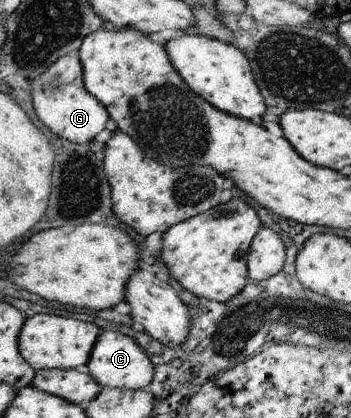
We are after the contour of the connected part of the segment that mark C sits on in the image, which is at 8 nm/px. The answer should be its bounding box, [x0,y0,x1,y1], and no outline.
[84,330,153,390]

